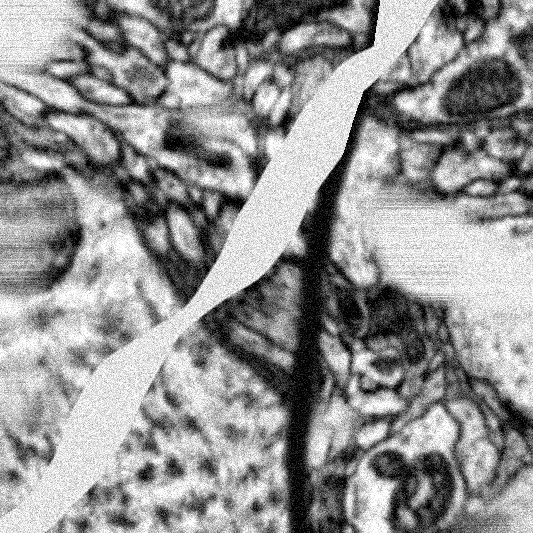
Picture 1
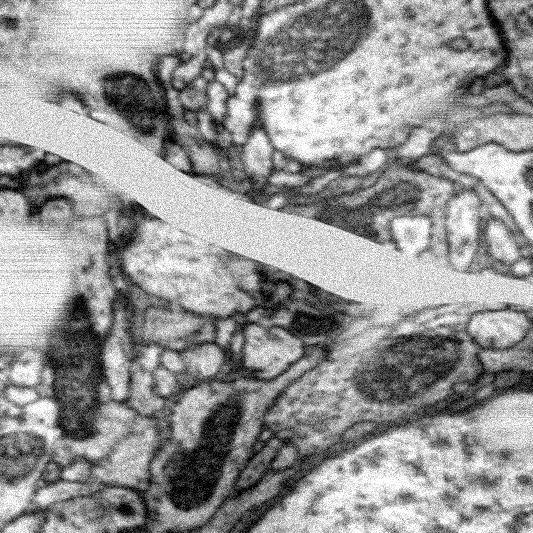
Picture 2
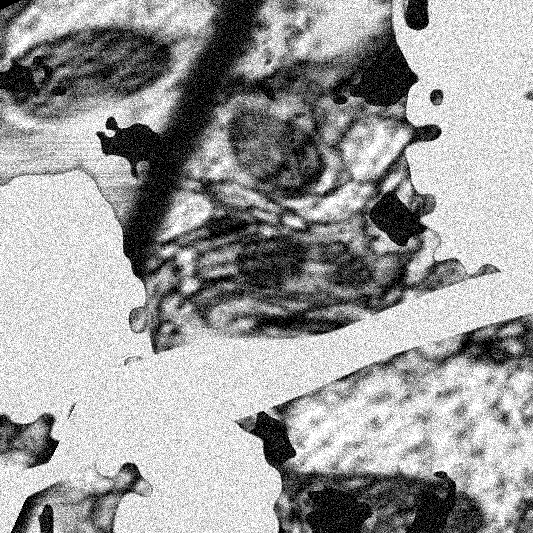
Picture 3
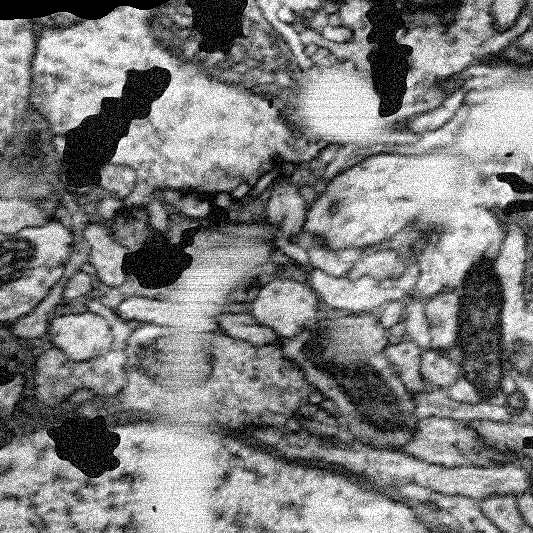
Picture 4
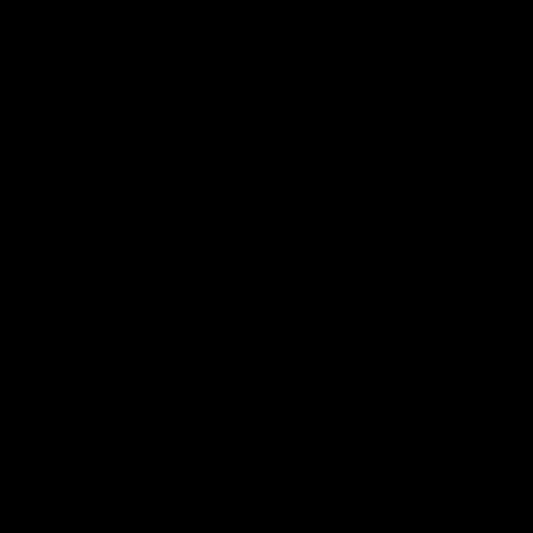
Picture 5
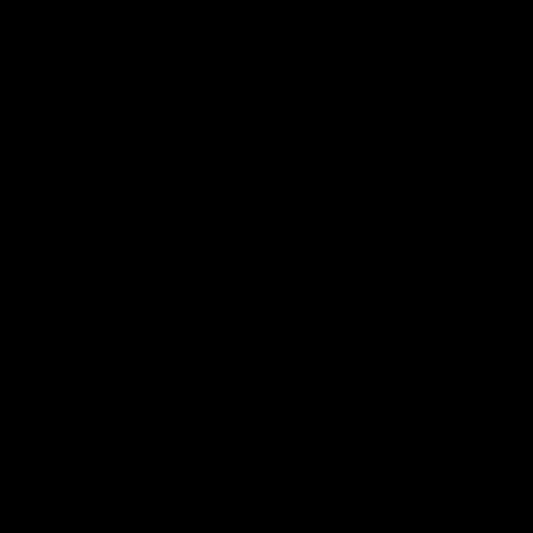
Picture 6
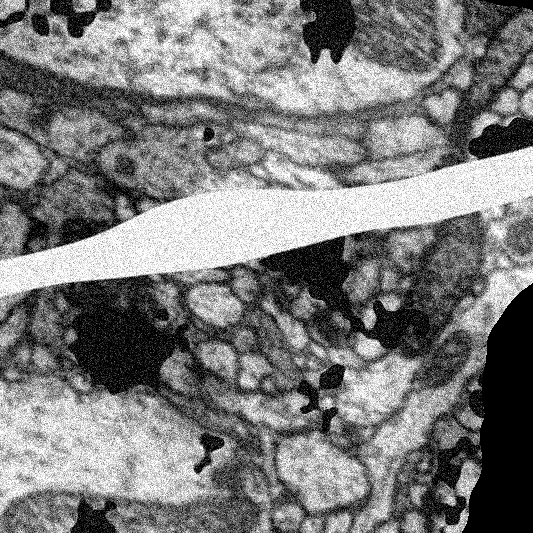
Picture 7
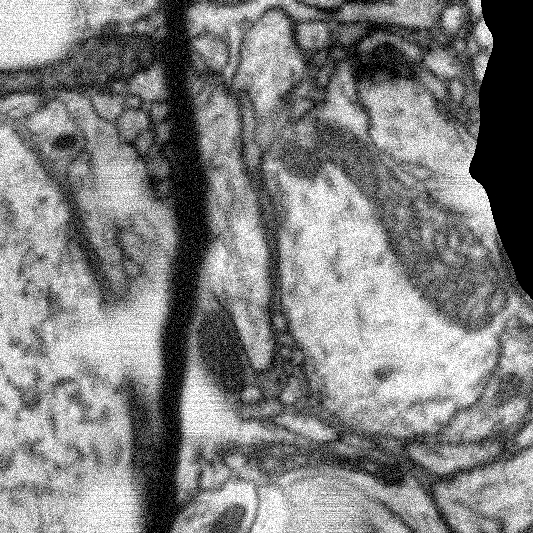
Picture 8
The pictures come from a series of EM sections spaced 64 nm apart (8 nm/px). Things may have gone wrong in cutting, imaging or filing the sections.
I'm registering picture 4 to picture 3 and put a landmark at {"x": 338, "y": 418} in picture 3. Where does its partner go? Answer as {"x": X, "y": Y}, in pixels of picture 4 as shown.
{"x": 222, "y": 143}

